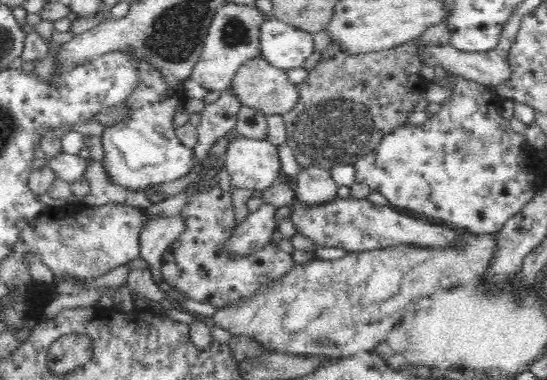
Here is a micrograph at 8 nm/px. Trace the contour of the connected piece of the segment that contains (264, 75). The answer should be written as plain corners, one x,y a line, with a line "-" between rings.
261,55
239,66
229,90
239,105
254,109
265,116
287,113
295,105
298,94
296,85
289,80
286,70
269,65

